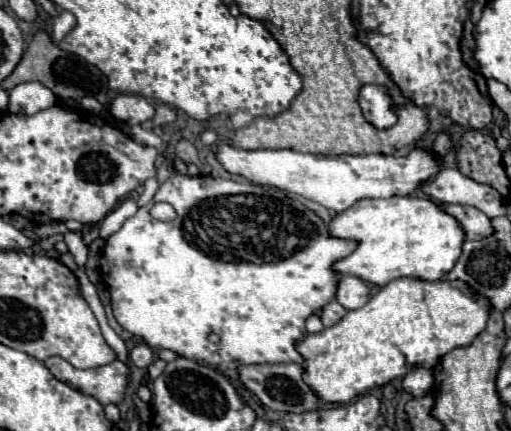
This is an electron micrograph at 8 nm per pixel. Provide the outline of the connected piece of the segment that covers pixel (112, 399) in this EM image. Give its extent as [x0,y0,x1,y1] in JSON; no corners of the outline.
[44,357,128,405]

